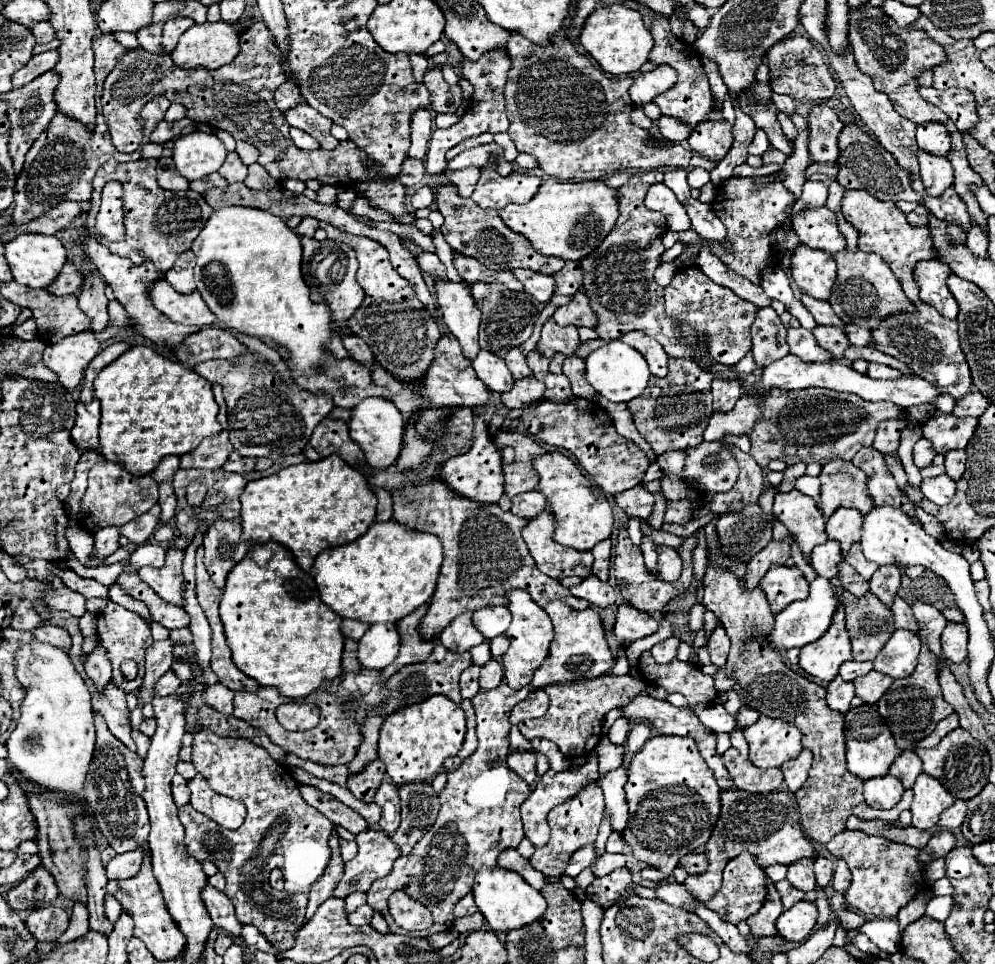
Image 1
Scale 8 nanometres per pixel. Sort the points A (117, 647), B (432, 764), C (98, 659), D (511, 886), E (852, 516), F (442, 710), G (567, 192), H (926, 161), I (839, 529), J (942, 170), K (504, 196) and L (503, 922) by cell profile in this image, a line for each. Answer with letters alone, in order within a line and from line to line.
A
B F
C
D L
E I
G
H J
K

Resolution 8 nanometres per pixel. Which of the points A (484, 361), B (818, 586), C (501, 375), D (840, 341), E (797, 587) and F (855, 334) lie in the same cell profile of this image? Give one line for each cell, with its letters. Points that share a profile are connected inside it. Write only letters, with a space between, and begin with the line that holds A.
A C
B
D
E
F

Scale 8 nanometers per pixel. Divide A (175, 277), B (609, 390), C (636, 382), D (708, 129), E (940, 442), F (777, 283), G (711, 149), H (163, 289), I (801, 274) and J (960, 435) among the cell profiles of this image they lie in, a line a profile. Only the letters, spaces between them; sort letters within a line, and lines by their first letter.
A
B C
D G
E J
F
H
I

